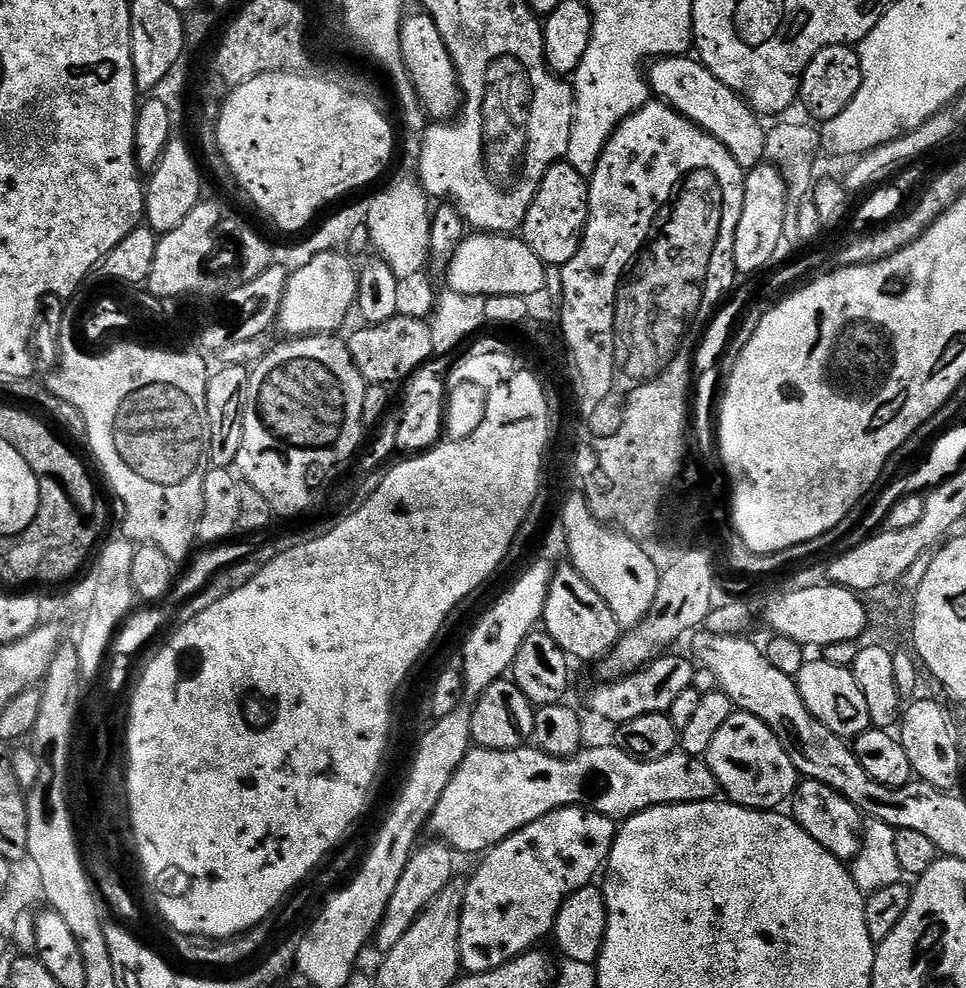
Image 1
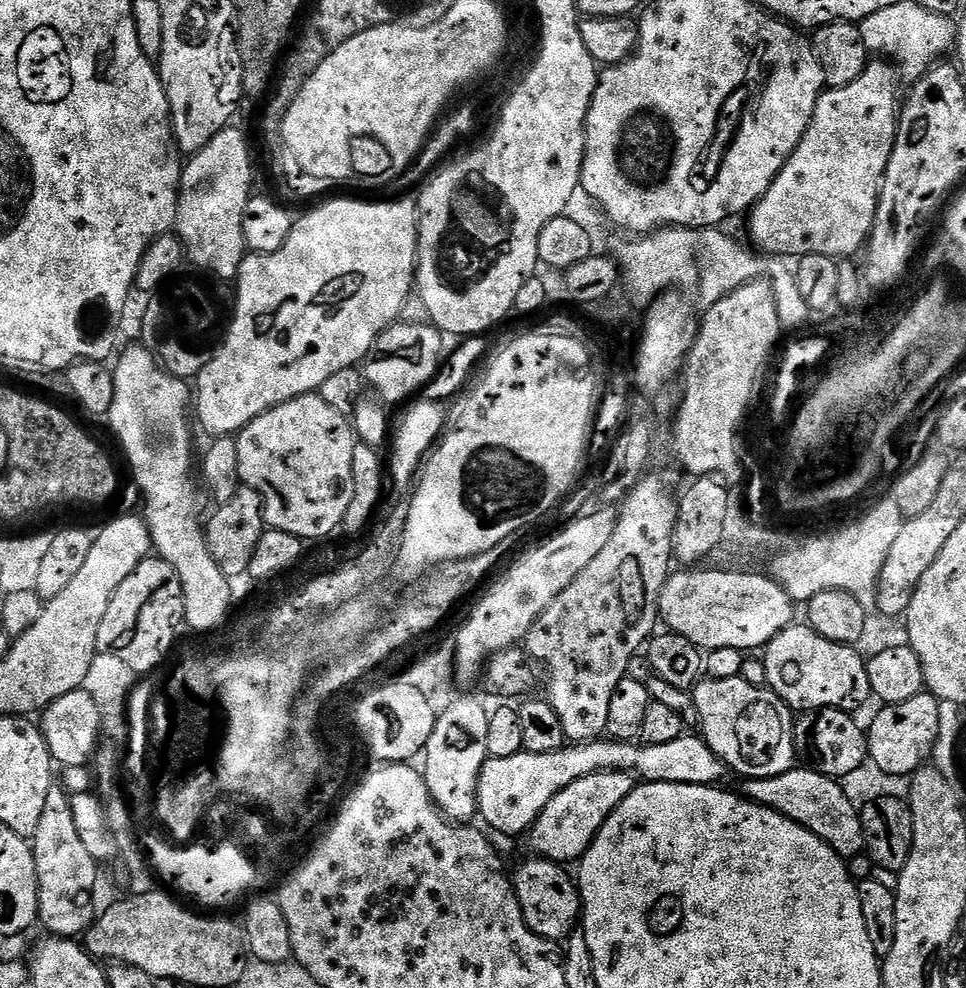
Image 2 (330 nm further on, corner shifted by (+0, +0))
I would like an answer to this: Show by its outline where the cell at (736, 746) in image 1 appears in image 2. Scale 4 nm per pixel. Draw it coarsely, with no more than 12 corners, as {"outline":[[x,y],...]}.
{"outline":[[738,675],[691,693],[725,769],[761,780],[797,763],[794,712]]}

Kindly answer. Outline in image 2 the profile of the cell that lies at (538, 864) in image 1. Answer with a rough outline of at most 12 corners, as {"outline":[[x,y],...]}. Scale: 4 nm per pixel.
{"outline":[[599,772],[550,798],[528,829],[537,856],[579,861],[637,787]]}

